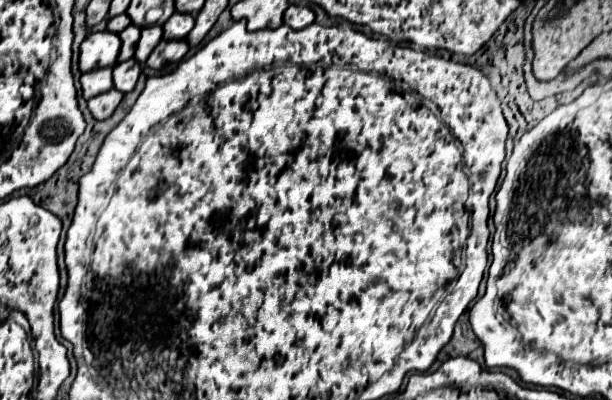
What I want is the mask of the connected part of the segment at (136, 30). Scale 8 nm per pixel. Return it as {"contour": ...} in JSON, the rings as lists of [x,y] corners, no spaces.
{"contour":[[[128,25],[122,33],[120,33],[120,39],[122,39],[122,47],[120,47],[120,55],[118,55],[118,63],[130,59],[134,55],[134,49],[136,49],[136,43],[140,39],[140,27],[136,25]]]}

